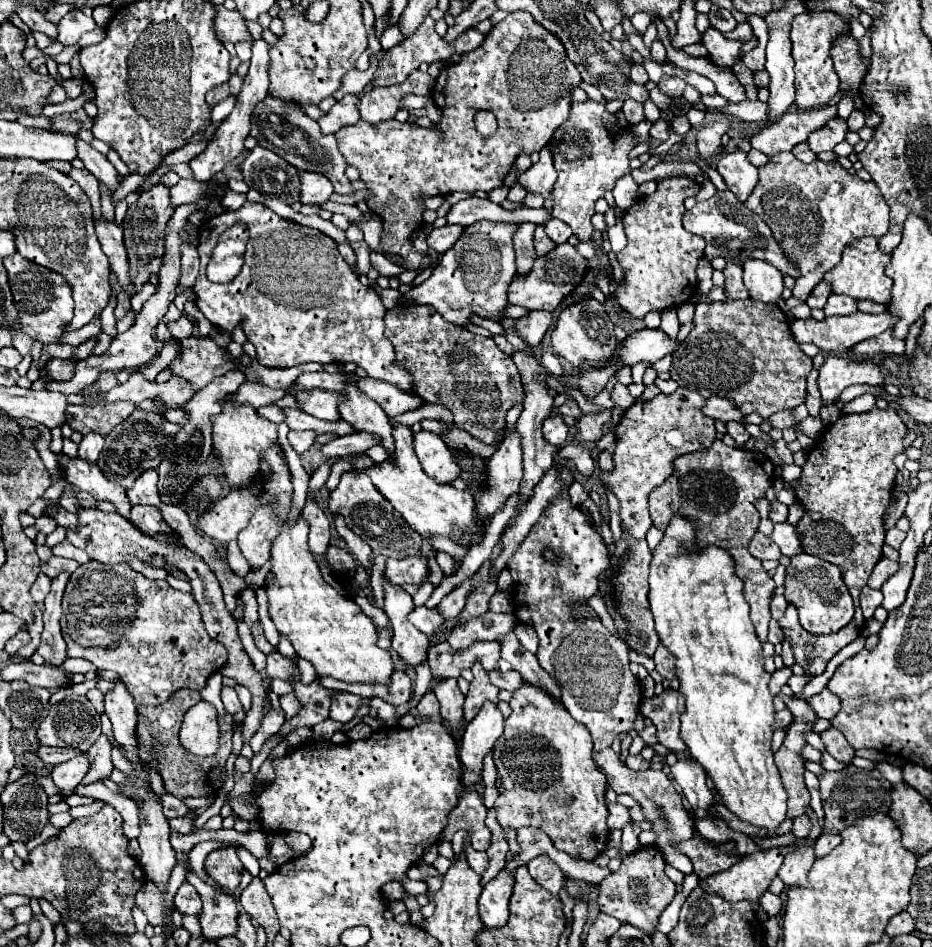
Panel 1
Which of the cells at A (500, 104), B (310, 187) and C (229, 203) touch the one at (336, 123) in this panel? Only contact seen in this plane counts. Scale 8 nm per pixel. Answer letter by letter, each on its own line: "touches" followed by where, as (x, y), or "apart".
A: touches (346, 126)
B: apart
C: apart

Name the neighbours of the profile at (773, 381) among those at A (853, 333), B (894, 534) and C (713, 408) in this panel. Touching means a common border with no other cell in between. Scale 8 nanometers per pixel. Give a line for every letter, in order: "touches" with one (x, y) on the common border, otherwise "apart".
A: touches (792, 335)
B: apart
C: touches (727, 401)

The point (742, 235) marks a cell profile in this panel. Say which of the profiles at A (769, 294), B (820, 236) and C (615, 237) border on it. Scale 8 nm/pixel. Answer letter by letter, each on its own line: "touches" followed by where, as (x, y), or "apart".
A: touches (766, 262)
B: touches (774, 237)
C: apart

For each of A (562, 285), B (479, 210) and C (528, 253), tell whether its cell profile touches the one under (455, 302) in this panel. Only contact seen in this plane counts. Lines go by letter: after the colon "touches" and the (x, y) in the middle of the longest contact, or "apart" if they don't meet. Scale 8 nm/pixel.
A: touches (509, 289)
B: touches (492, 221)
C: touches (514, 250)

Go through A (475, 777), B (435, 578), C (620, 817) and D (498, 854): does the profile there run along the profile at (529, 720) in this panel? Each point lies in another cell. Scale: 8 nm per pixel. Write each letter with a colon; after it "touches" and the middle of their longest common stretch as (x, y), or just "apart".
A: touches (500, 735)
B: apart
C: touches (606, 818)
D: touches (496, 819)

